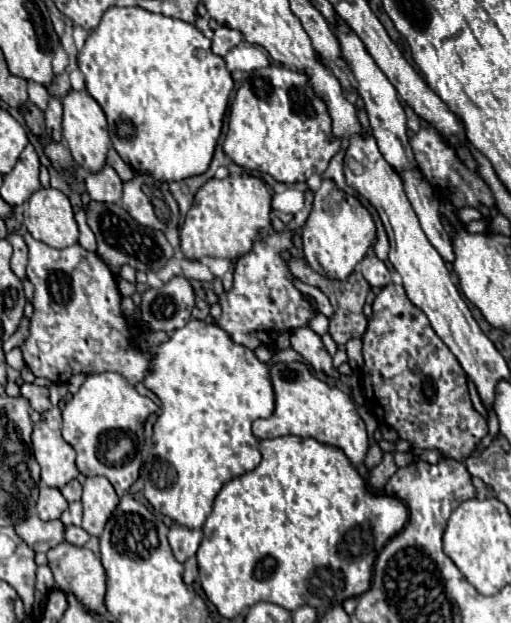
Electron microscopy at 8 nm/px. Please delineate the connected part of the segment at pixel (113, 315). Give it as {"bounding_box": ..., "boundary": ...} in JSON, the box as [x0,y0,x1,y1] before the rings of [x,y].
{"bounding_box":[21,233,153,385],"boundary":[[[31,233],[23,235],[27,247],[29,247],[29,263],[27,263],[27,279],[35,285],[35,297],[33,307],[35,313],[31,317],[31,335],[21,345],[23,359],[27,369],[35,377],[47,377],[53,383],[67,383],[71,375],[85,373],[103,373],[103,371],[115,371],[123,375],[129,385],[137,385],[149,375],[149,365],[153,359],[153,351],[141,351],[135,349],[135,339],[139,337],[139,327],[129,325],[121,311],[121,293],[117,289],[117,281],[109,267],[101,261],[97,253],[85,251],[79,243],[71,245],[67,249],[53,249],[37,239],[31,237]]]}

